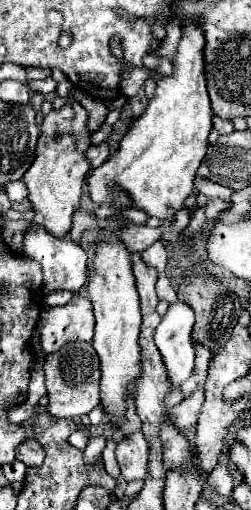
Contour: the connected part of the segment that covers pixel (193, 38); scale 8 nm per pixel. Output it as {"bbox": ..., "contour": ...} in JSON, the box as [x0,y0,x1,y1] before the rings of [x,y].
{"bbox":[89,19,213,219],"contour":[[[187,19],[181,27],[177,53],[171,61],[173,73],[157,83],[153,99],[123,137],[119,151],[89,175],[89,191],[95,205],[111,207],[109,189],[121,187],[129,193],[133,207],[157,219],[171,219],[183,207],[185,197],[193,193],[193,179],[207,153],[207,137],[213,129],[213,113],[203,71],[203,47],[205,35],[199,21]]]}

